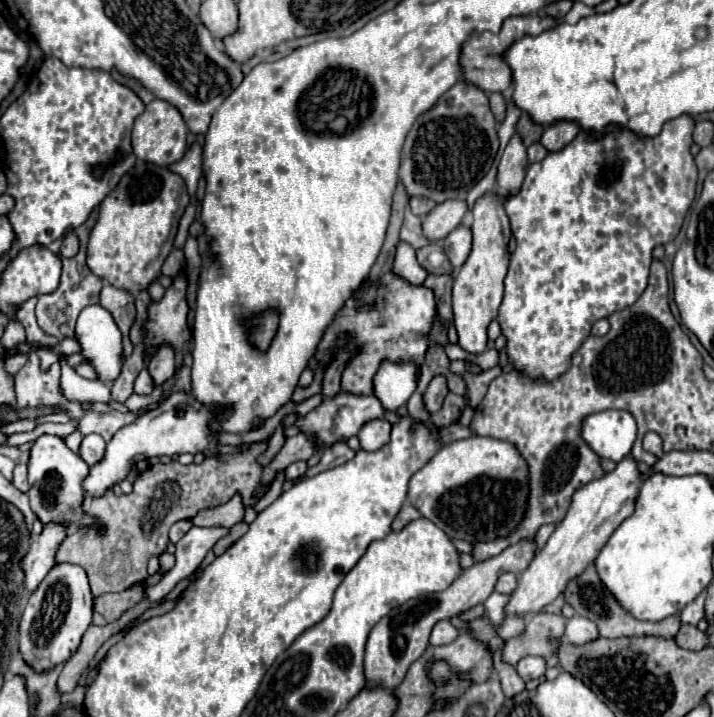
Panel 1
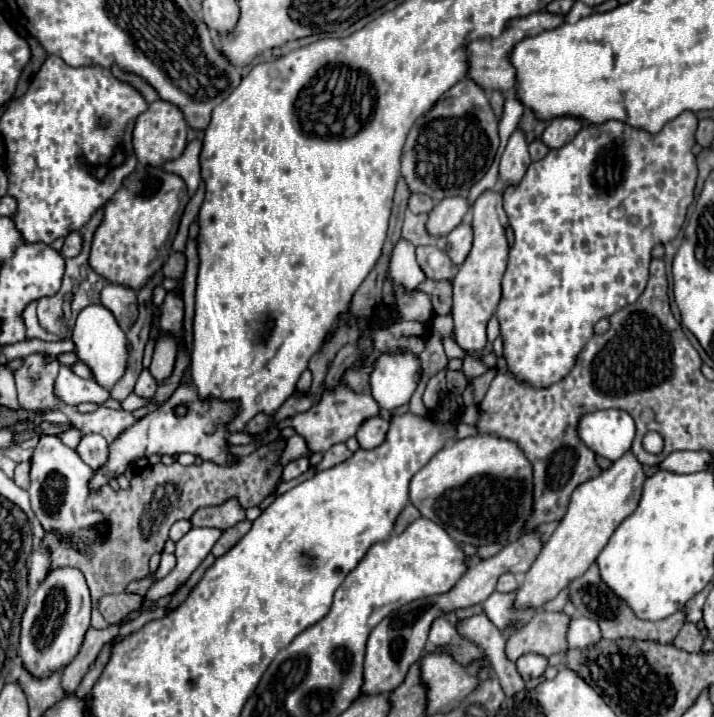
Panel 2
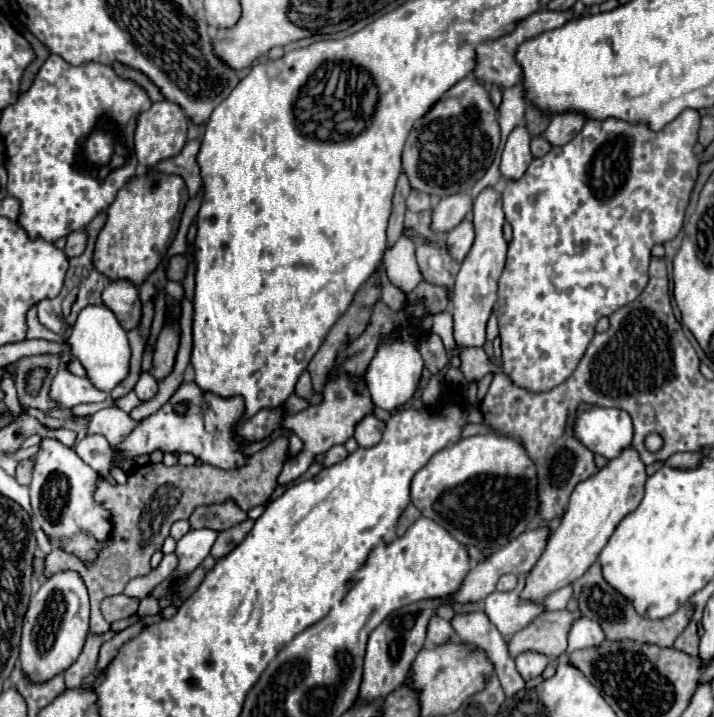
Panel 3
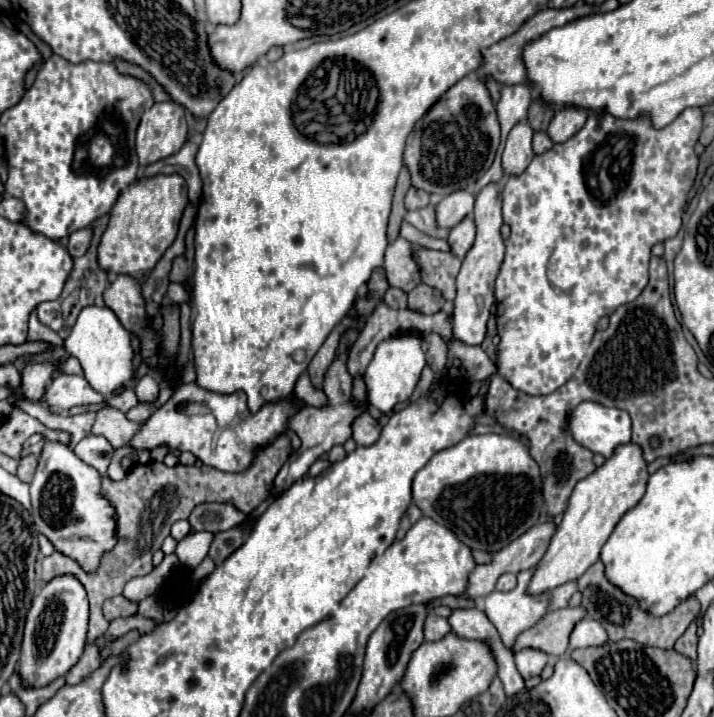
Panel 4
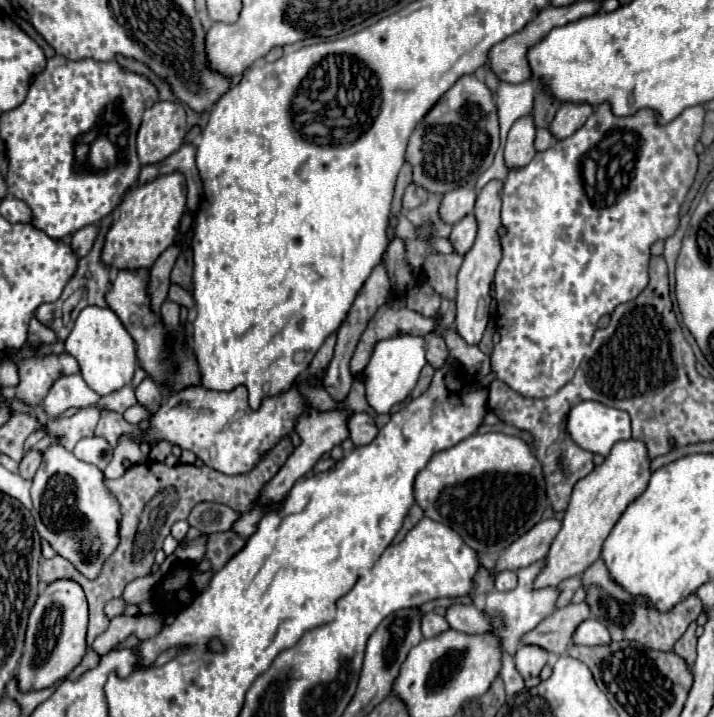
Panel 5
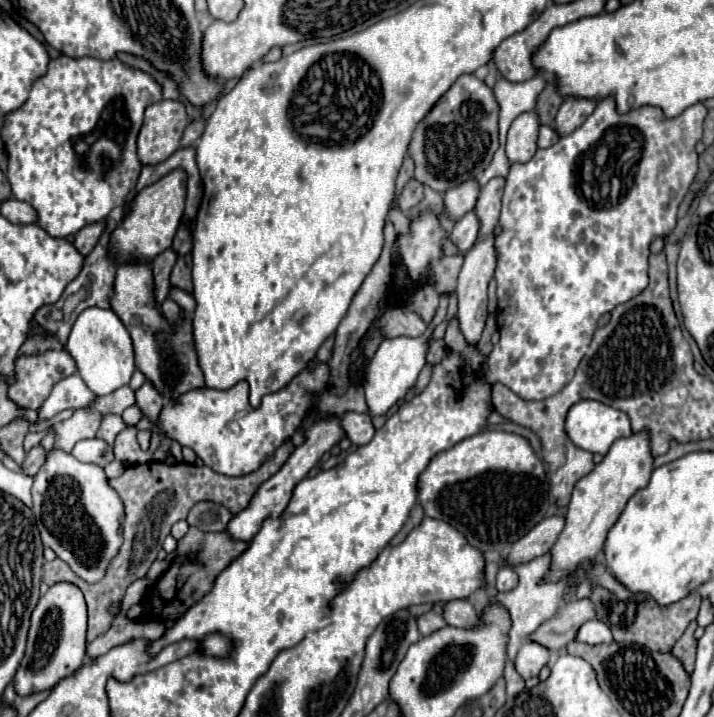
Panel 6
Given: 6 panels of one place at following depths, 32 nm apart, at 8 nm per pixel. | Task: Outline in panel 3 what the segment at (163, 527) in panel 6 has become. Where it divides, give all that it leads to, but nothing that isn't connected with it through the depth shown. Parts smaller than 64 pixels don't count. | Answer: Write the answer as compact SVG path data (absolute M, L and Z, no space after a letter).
M280 436L274 442L270 442L266 448L258 450L256 454L248 456L244 466L224 470L216 468L212 464L200 464L200 466L164 466L160 464L146 464L138 468L130 478L126 486L112 486L108 480L104 480L98 490L94 492L94 500L110 512L112 522L112 544L104 546L96 560L92 564L86 564L82 558L64 552L60 546L52 546L52 552L46 556L46 568L44 576L52 576L52 572L60 570L76 570L80 572L88 592L90 592L90 630L92 632L106 632L110 624L100 614L100 602L106 596L124 592L124 586L138 576L146 576L150 572L150 556L158 550L162 550L162 544L170 532L170 526L176 520L190 518L190 514L198 506L208 504L222 504L226 500L234 500L244 512L248 512L254 506L264 504L276 484L278 476L282 472L282 466L286 462L288 454L288 438Z

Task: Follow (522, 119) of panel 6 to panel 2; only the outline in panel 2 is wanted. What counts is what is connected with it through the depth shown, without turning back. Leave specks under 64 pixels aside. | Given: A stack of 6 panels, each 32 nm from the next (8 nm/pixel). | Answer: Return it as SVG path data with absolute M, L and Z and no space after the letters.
M516 130L510 140L508 146L500 158L500 184L504 188L508 186L518 186L520 180L524 178L524 172L528 170L530 164L530 156L528 156L528 144L526 138L520 130Z

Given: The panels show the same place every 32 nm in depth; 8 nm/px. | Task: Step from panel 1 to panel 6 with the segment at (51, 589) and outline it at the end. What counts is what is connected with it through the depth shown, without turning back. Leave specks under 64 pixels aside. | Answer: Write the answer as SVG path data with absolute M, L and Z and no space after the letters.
M58 582L40 596L28 630L26 652L14 676L16 692L26 696L54 688L84 664L86 656L86 600L82 590L70 582Z

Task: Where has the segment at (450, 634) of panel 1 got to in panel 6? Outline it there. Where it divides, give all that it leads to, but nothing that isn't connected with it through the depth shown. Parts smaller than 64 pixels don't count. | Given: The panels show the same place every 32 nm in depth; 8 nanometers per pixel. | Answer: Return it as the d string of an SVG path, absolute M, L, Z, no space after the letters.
M426 612L418 618L418 628L420 628L422 636L430 636L432 632L436 632L444 626L446 626L446 620L440 614L434 614L434 612Z

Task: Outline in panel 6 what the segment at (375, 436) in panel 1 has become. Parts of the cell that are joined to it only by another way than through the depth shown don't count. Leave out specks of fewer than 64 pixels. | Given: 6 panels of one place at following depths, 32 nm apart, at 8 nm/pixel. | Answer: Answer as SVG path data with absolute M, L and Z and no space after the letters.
M346 412L342 416L342 426L346 430L346 436L354 446L368 444L372 436L376 434L376 428L372 426L372 418L368 414L358 414L358 412Z

